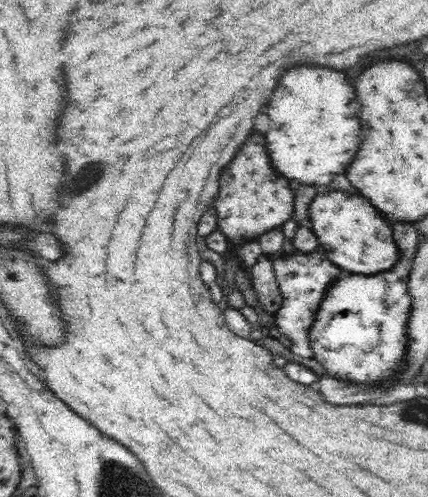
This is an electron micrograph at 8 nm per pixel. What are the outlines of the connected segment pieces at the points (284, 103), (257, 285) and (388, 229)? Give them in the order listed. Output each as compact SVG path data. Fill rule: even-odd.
M298 66L286 72L274 90L270 102L266 104L266 114L270 116L270 130L266 132L268 154L276 170L286 178L300 180L302 184L330 184L336 174L346 172L352 158L360 148L360 102L354 88L348 84L346 74L330 70L326 66Z
M262 253L251 266L249 273L262 308L274 314L282 306L283 298L274 274L272 257Z
M346 192L318 194L310 204L310 220L328 258L342 270L374 274L386 272L398 264L400 254L392 238L392 226L364 196L352 196Z

